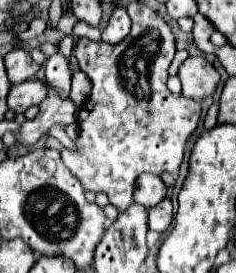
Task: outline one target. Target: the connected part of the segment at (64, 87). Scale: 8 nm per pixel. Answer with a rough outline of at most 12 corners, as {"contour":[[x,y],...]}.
{"contour":[[61,53],[43,65],[47,85],[69,99],[71,71]]}

